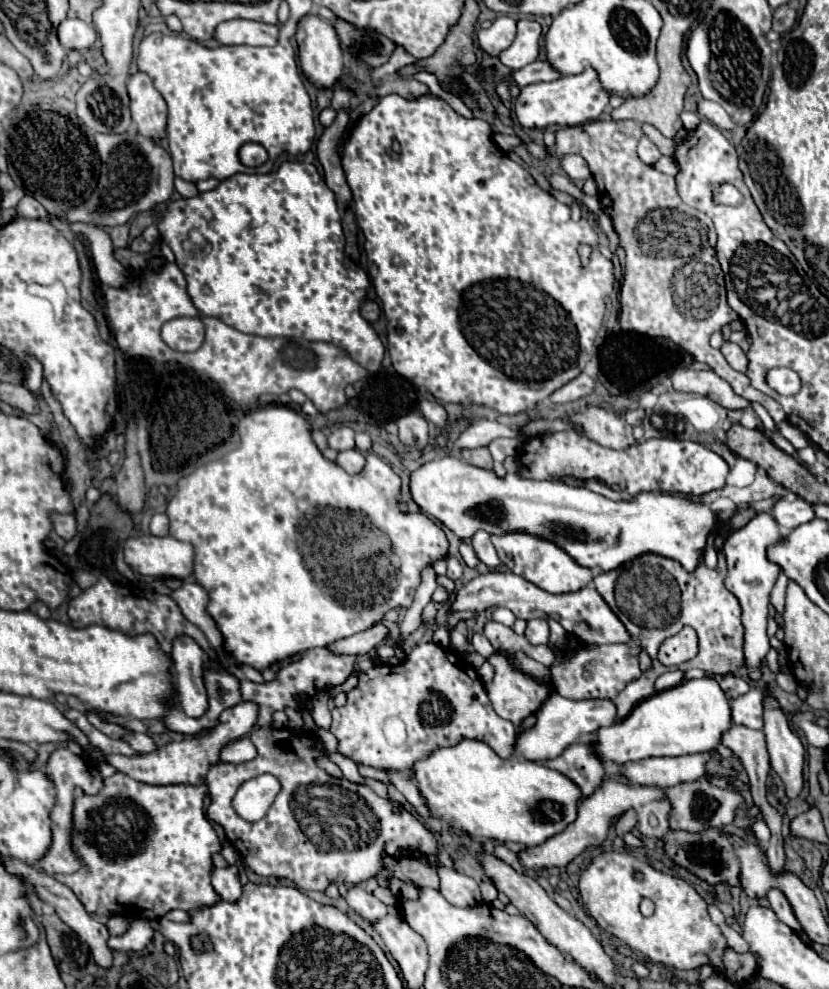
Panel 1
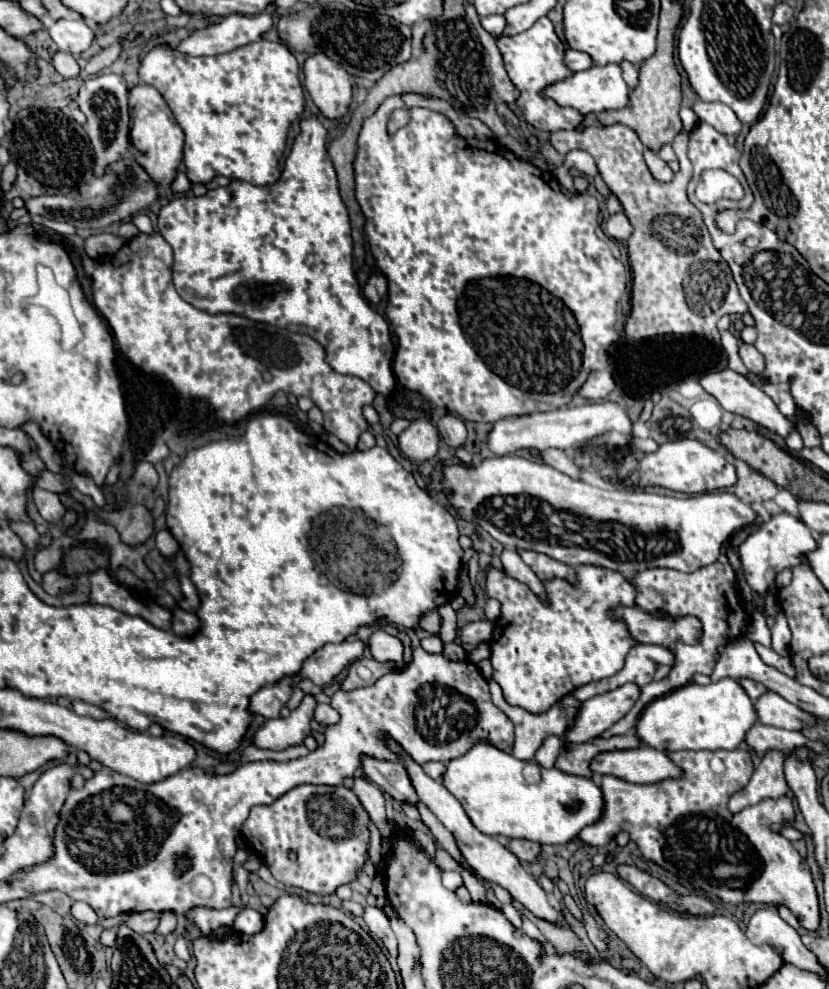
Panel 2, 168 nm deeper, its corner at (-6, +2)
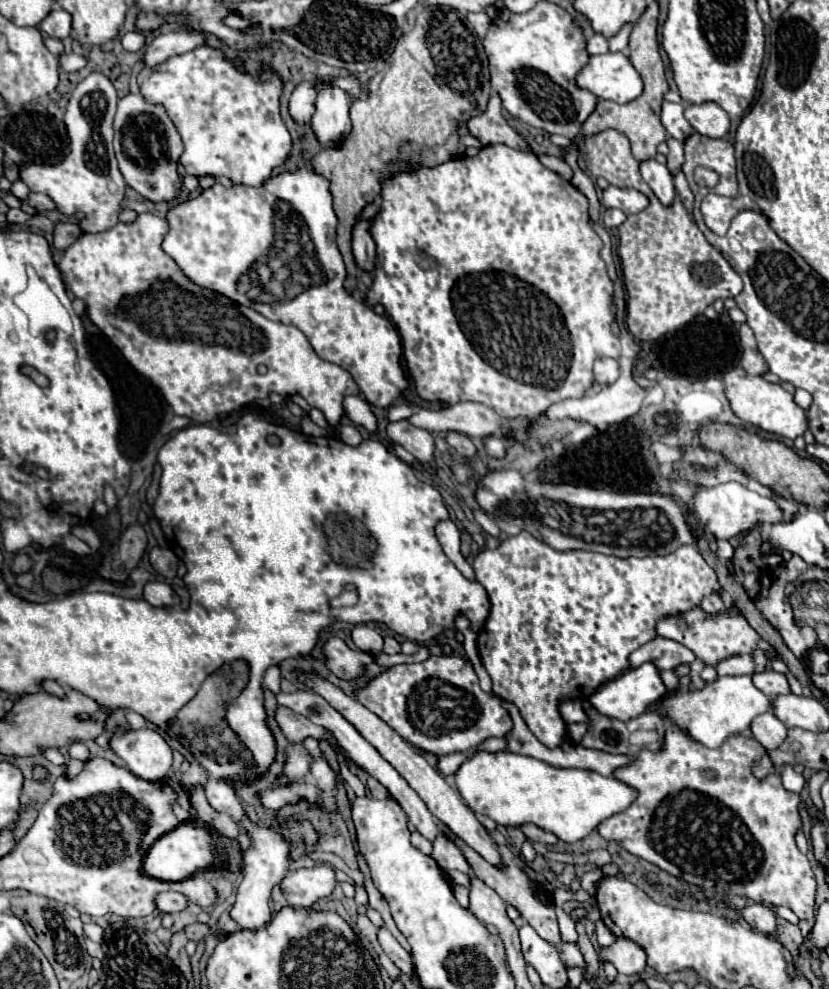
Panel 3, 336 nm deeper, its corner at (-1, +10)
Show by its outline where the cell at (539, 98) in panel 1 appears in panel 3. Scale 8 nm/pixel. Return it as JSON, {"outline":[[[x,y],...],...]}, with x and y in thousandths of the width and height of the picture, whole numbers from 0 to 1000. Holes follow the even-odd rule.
{"outline":[[[732,53],[713,57],[710,65],[696,77],[698,89],[718,93],[727,101],[747,105],[761,103],[776,93],[776,83],[752,53]]]}

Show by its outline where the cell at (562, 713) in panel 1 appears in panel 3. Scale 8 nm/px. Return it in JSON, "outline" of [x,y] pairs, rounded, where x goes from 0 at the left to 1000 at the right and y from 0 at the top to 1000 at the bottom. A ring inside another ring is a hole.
{"outline":[[[778,669],[771,675],[764,675],[764,677],[754,679],[752,684],[727,692],[710,708],[713,708],[713,712],[718,712],[720,720],[725,720],[725,722],[730,722],[735,726],[761,728],[761,726],[768,726],[771,722],[780,720],[788,712],[793,712],[802,704],[802,700],[805,700],[805,696],[802,696],[802,692],[797,688],[795,675],[788,669]]]}

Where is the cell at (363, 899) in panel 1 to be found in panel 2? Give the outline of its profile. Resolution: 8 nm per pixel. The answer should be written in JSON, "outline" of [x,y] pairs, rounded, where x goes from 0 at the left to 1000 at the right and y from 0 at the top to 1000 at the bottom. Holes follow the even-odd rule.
{"outline":[[[441,916],[437,928],[439,928],[439,932],[444,934],[446,944],[449,944],[451,948],[458,948],[461,954],[468,959],[470,967],[478,969],[478,946],[475,946],[475,942],[473,942],[473,938],[470,938],[470,932],[468,932],[466,924],[463,924],[456,916]]]}

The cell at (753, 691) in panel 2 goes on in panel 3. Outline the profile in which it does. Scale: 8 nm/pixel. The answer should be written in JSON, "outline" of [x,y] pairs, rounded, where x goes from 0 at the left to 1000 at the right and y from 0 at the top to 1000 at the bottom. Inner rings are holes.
{"outline":[[[918,679],[908,681],[911,694],[920,696],[920,700],[930,700],[930,704],[942,704],[942,702],[954,702],[954,694],[947,681],[940,679]]]}

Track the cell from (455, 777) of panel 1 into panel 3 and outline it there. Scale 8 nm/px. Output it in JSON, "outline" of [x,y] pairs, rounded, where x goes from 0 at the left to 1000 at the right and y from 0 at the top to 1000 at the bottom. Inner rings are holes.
{"outline":[[[573,760],[571,766],[551,779],[549,793],[571,821],[585,823],[604,835],[631,835],[633,831],[643,831],[682,851],[706,847],[727,829],[756,819],[768,807],[766,797],[739,785],[732,787],[713,779],[669,777],[619,760]]]}

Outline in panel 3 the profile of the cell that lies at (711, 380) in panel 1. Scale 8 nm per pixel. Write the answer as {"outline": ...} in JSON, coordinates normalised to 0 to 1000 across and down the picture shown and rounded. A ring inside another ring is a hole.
{"outline":[[[884,372],[877,378],[870,380],[872,388],[875,388],[875,400],[882,408],[882,415],[896,425],[903,427],[913,433],[920,433],[923,437],[959,445],[964,441],[971,439],[973,435],[973,415],[969,415],[966,411],[959,408],[957,398],[947,396],[942,390],[935,390],[930,386],[925,386],[918,380],[903,380],[901,376],[896,376],[896,372]]]}

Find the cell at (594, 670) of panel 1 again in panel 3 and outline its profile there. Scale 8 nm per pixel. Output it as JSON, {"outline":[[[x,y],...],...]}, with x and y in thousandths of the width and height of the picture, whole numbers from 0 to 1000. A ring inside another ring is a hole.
{"outline":[[[793,643],[790,647],[785,647],[785,649],[776,651],[773,655],[768,655],[759,663],[759,669],[761,669],[761,675],[773,673],[776,669],[788,669],[797,677],[812,677],[821,671],[836,671],[838,663],[824,651],[819,651],[814,647],[807,647],[807,645]]]}

